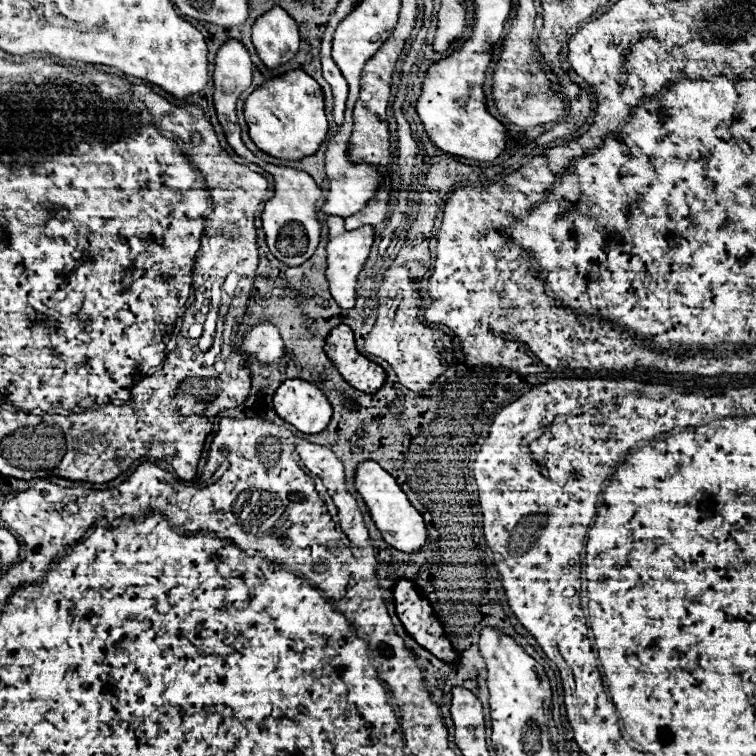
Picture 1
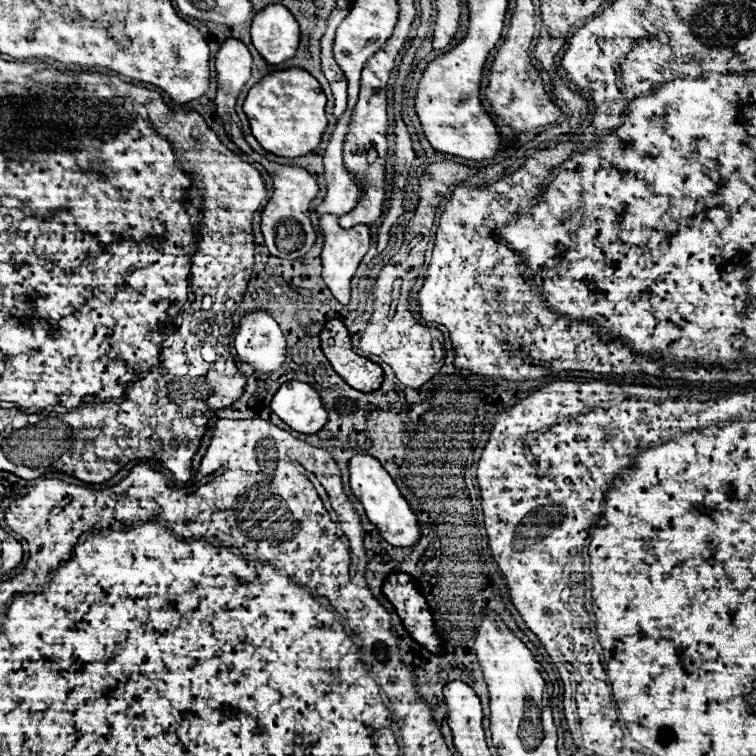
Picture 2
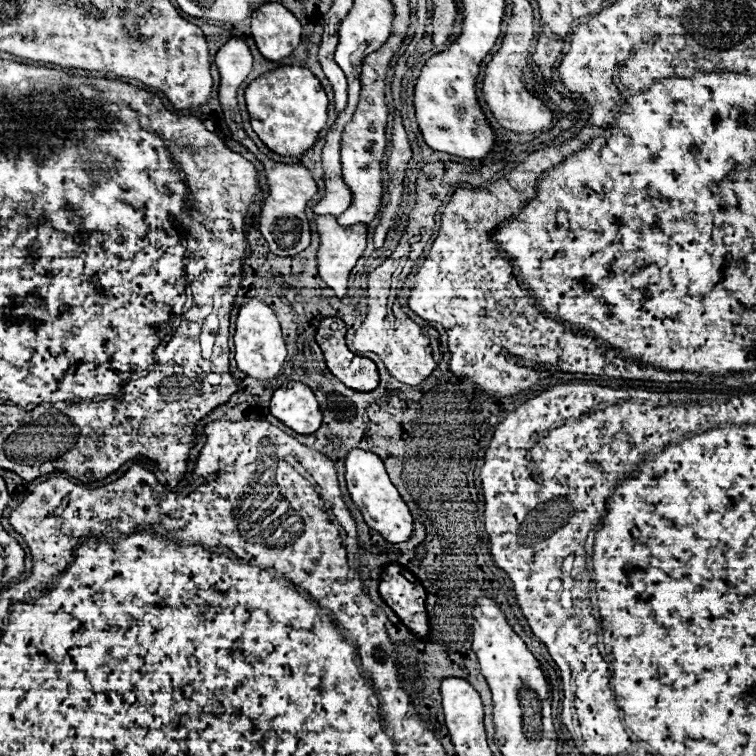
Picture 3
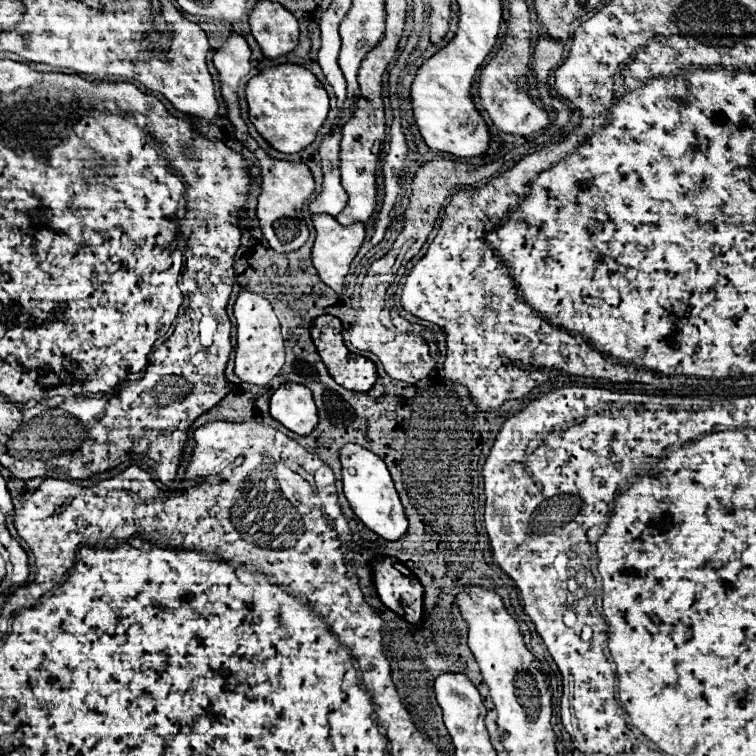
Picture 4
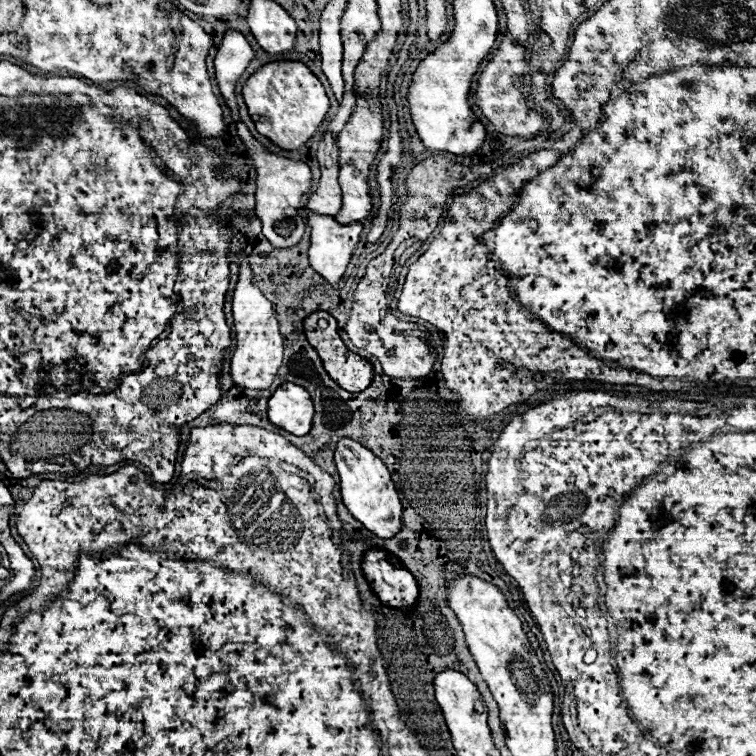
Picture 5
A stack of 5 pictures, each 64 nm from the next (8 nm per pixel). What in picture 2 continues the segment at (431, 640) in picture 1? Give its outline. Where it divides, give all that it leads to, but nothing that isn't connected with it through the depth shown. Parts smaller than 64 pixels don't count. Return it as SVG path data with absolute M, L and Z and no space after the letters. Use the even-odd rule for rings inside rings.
M392 572L384 580L382 594L388 598L388 602L396 608L404 628L410 632L410 636L420 642L430 652L442 652L442 640L438 638L434 630L434 620L428 610L428 604L424 600L424 594L416 588L412 578L408 574Z

